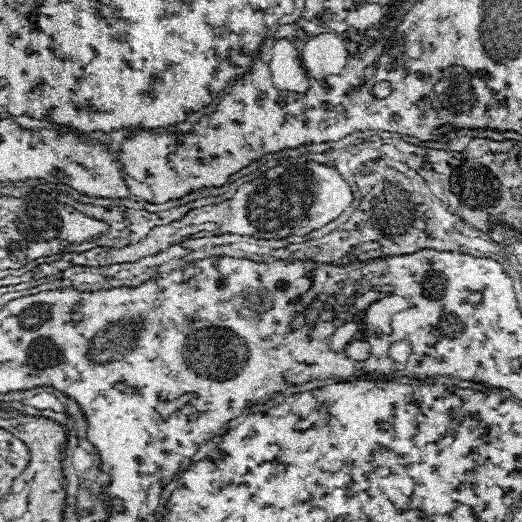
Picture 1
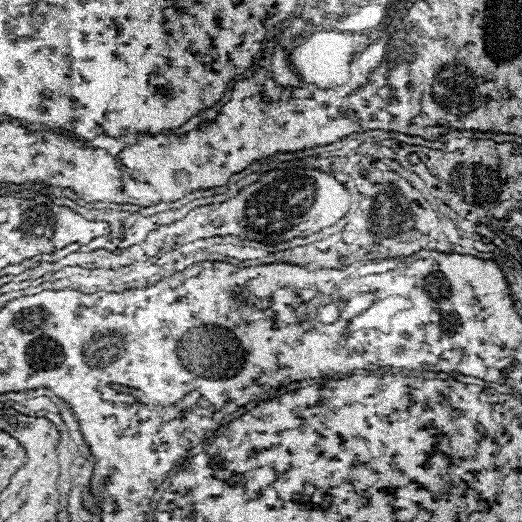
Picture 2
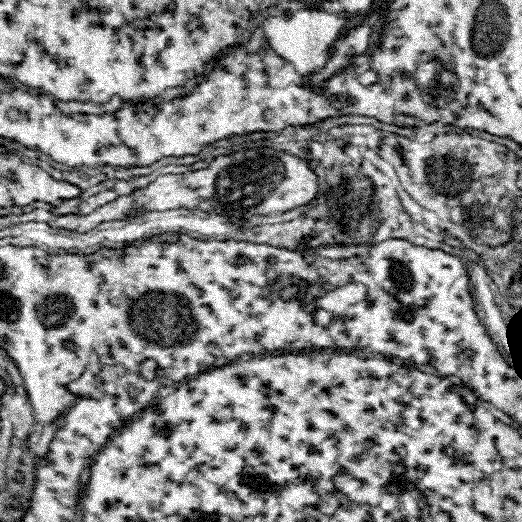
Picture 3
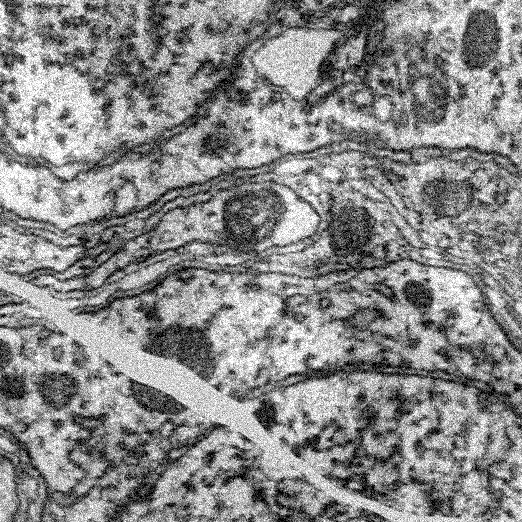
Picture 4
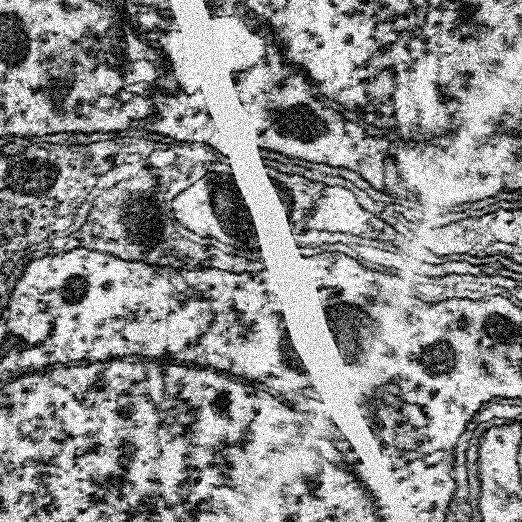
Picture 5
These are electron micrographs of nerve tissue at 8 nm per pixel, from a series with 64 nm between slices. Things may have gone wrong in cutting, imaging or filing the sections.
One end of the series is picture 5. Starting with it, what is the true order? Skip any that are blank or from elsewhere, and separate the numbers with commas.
5, 4, 3, 2, 1

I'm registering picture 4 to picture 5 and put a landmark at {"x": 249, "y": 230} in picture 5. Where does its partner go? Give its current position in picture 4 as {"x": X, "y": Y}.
{"x": 242, "y": 235}

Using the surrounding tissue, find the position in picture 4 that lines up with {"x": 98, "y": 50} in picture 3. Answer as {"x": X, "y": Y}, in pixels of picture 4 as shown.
{"x": 89, "y": 101}

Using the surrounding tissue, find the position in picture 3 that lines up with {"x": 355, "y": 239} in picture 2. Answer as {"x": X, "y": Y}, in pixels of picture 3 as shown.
{"x": 322, "y": 221}

